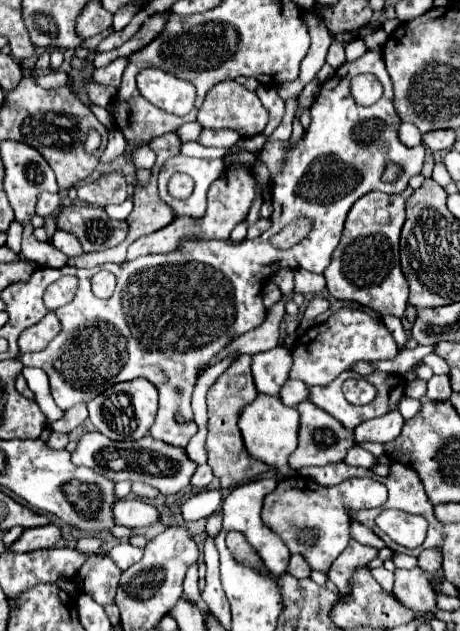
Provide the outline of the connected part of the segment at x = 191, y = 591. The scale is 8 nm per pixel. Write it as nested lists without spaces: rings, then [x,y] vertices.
[[[198,563],[191,565],[183,583],[183,593],[186,599],[194,604],[202,604],[201,592],[198,588]]]

